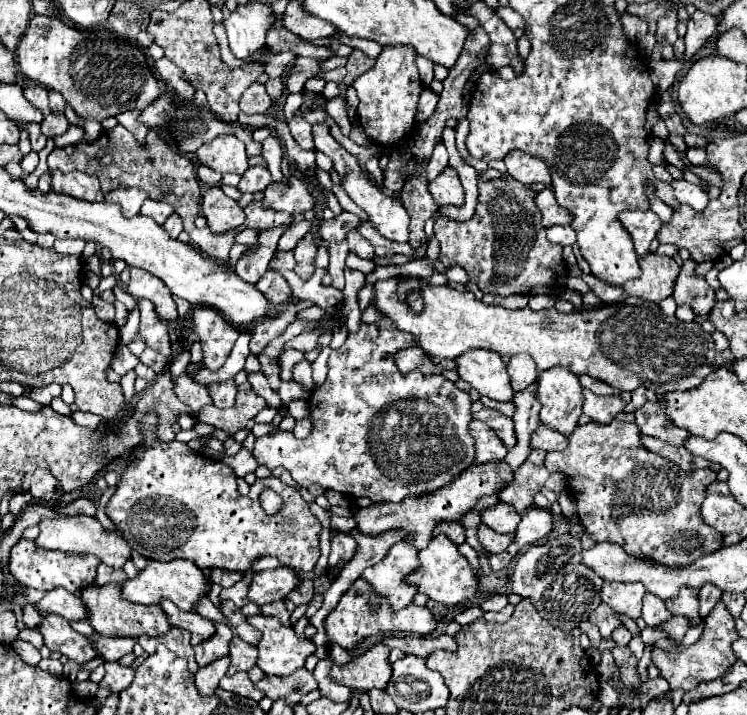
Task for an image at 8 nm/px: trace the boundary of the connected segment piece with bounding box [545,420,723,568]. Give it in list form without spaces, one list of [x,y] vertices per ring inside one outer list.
[[[589,422],[585,426],[577,426],[577,430],[569,434],[567,440],[569,444],[565,450],[545,454],[545,466],[549,472],[561,472],[567,478],[565,488],[577,504],[579,520],[597,542],[615,542],[637,558],[661,562],[669,568],[693,564],[701,556],[721,548],[723,536],[707,526],[699,516],[705,490],[717,478],[711,468],[683,472],[673,462],[645,450],[645,446],[641,446],[641,430],[635,422]]]

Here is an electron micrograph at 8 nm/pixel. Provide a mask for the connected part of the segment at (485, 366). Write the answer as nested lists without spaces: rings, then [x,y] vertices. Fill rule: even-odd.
[[[467,350],[461,354],[461,358],[455,358],[455,364],[459,376],[469,382],[481,396],[503,402],[513,398],[507,368],[497,352]]]

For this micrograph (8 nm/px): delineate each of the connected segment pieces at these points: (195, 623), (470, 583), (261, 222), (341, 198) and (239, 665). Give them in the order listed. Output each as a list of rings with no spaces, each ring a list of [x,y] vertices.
[[[165,598],[165,602],[159,602],[159,606],[161,606],[163,612],[167,614],[169,624],[179,626],[179,628],[185,628],[185,630],[191,632],[191,644],[193,644],[193,646],[213,636],[215,626],[213,626],[213,622],[205,620],[203,616],[193,614],[193,612],[185,612],[185,610],[179,610],[179,608],[177,608],[173,602],[169,602],[167,598]]]
[[[445,534],[435,536],[425,550],[419,552],[419,566],[415,572],[405,576],[405,584],[415,586],[417,592],[425,594],[427,598],[441,602],[441,604],[459,604],[467,598],[473,598],[477,590],[477,576],[471,572],[471,566],[467,558],[463,558],[457,550],[457,544],[453,544]]]
[[[251,202],[245,210],[249,210],[247,224],[243,224],[241,228],[237,228],[235,232],[241,232],[243,228],[255,228],[255,230],[265,230],[265,228],[275,228],[275,226],[289,226],[291,222],[291,214],[285,212],[275,212],[271,208],[263,208],[261,202]]]
[[[333,185],[333,193],[335,194],[335,196],[337,197],[342,209],[344,211],[348,211],[351,212],[357,216],[359,216],[359,218],[362,221],[365,220],[369,220],[367,214],[365,213],[364,210],[362,210],[361,208],[359,208],[359,206],[357,206],[350,198],[349,196],[346,194],[346,192],[342,189],[341,186],[337,186],[337,185]]]
[[[233,636],[231,644],[229,644],[229,658],[231,658],[231,666],[227,670],[227,676],[233,676],[239,670],[247,672],[255,666],[257,648],[253,644],[243,642],[239,636]]]

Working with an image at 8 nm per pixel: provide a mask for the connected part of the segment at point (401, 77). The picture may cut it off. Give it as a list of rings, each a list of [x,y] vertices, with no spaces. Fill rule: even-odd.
[[[387,46],[377,56],[375,66],[353,82],[353,88],[359,96],[359,124],[363,126],[365,134],[381,146],[395,146],[413,130],[417,100],[421,90],[425,88],[419,78],[419,68],[415,60],[417,52],[413,50],[413,46]]]

